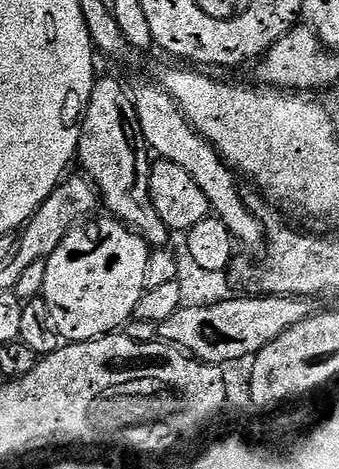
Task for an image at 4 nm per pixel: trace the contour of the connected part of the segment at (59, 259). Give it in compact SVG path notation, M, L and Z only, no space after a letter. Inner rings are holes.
M115 217L107 218L93 218L91 221L81 222L79 225L73 227L71 231L66 233L66 237L62 237L62 245L58 245L58 249L54 249L54 253L50 253L50 257L46 259L46 281L44 282L42 298L46 301L46 305L50 305L50 313L54 316L54 329L58 329L60 338L65 344L89 343L91 339L102 339L106 335L119 332L135 316L138 301L146 289L146 261L148 260L148 252L150 250L147 241L137 232L133 231L128 224L121 223Z

